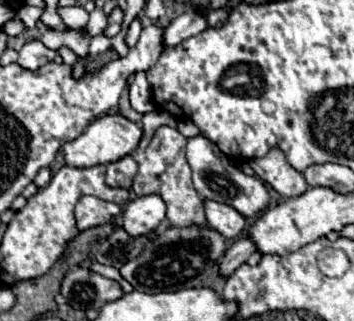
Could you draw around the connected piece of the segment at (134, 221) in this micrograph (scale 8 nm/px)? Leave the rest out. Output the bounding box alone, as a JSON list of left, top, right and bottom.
[123,194,165,238]

